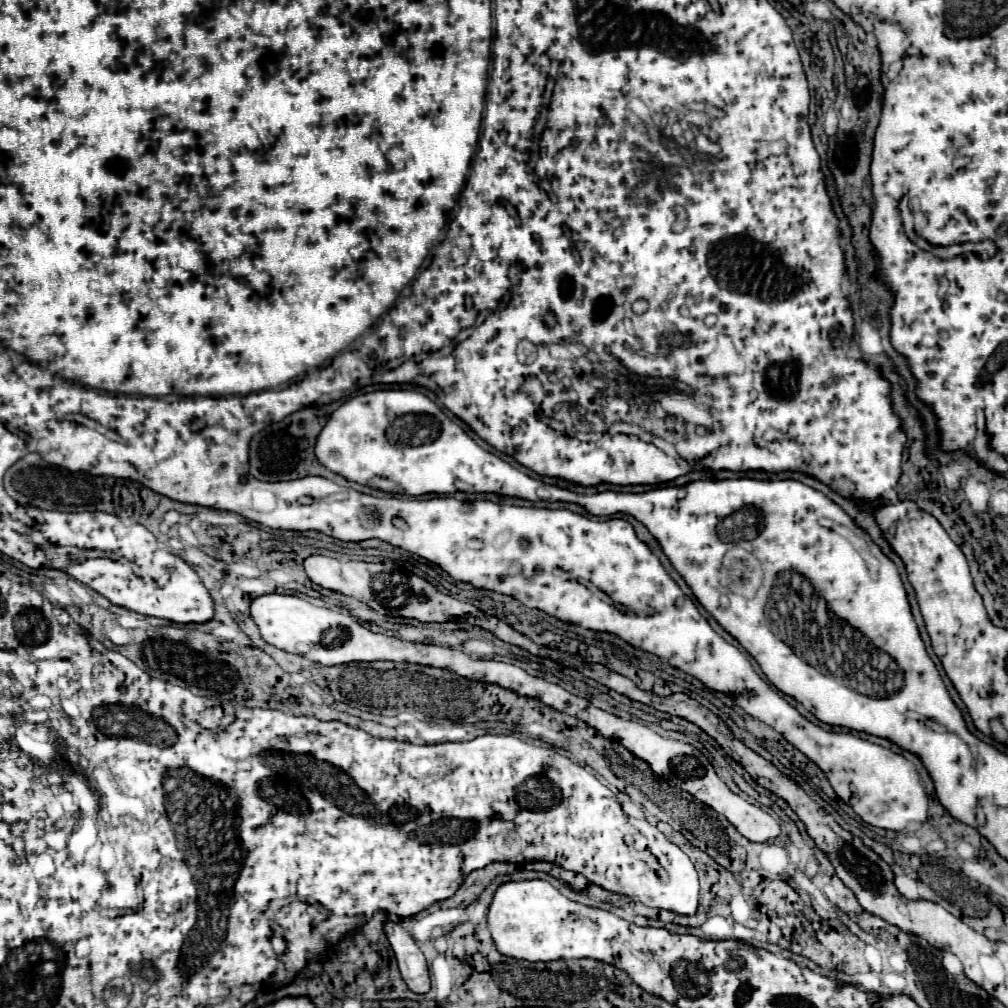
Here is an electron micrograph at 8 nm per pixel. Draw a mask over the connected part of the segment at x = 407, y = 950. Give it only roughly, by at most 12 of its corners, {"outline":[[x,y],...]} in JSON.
{"outline":[[384,922],[408,988],[428,992],[426,958],[400,924]]}

